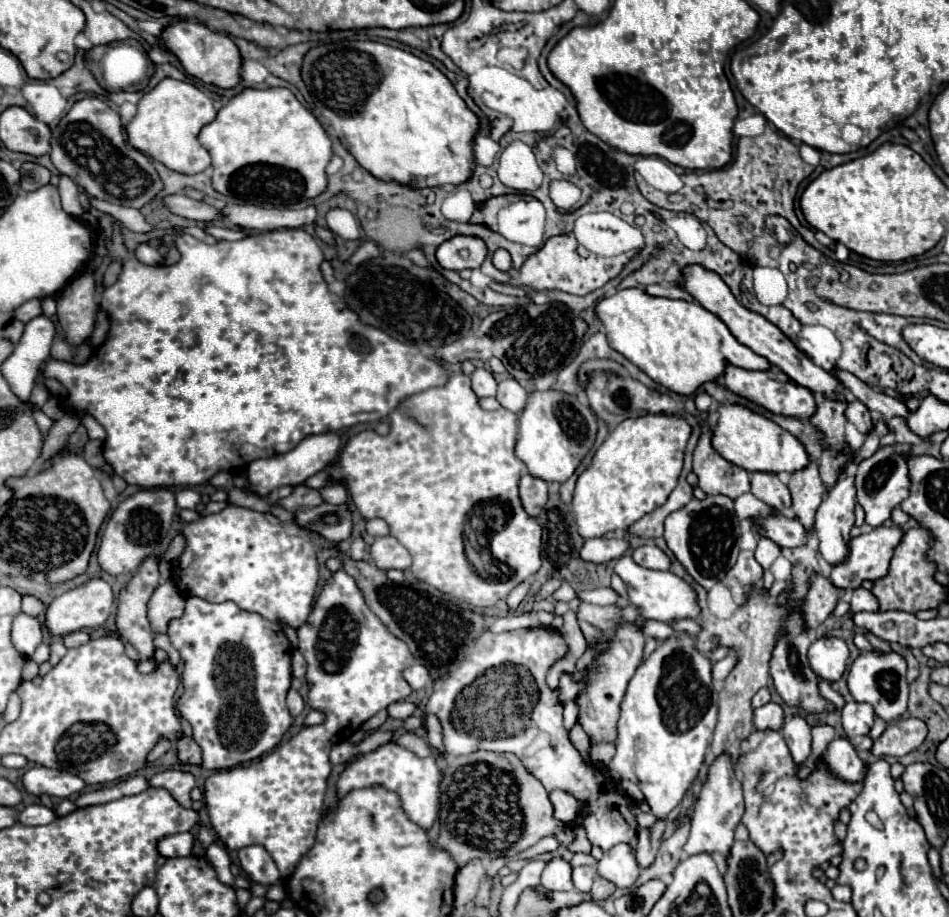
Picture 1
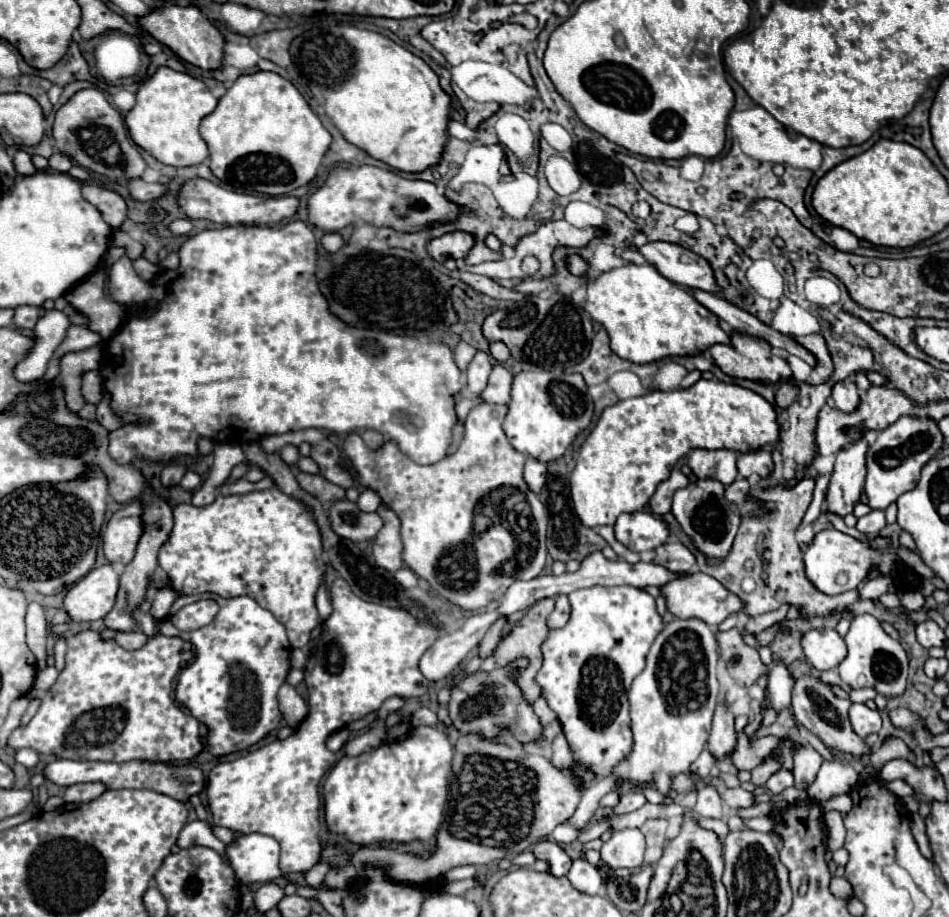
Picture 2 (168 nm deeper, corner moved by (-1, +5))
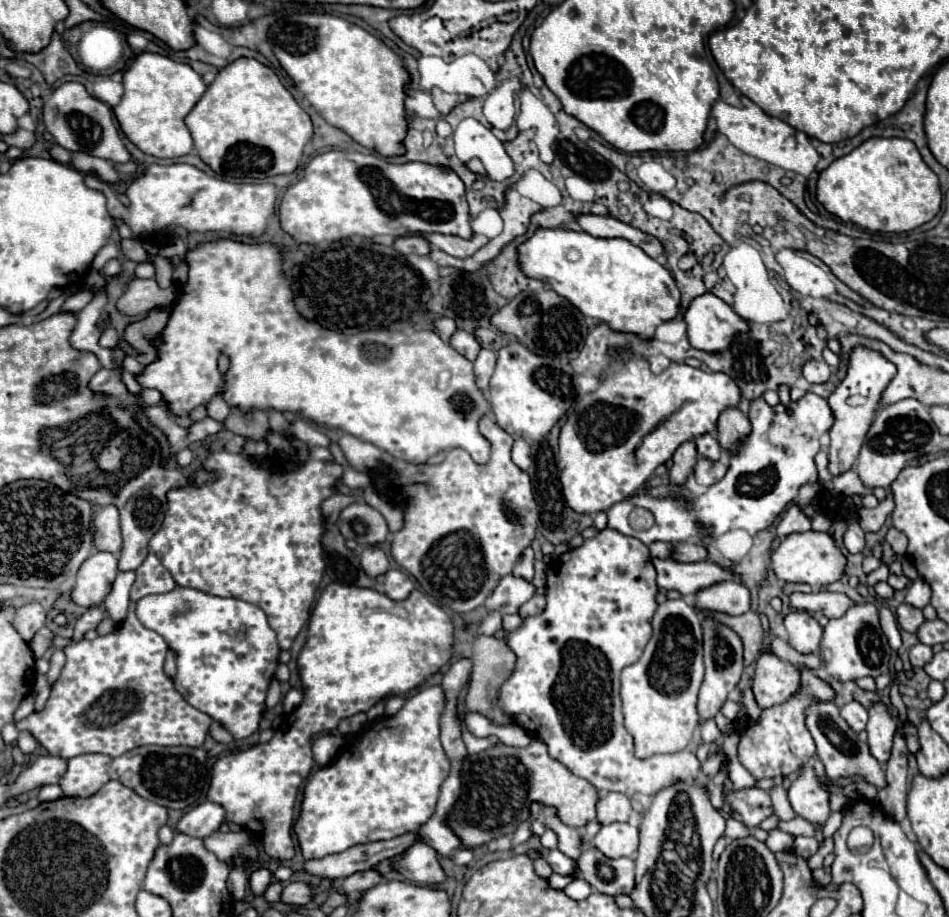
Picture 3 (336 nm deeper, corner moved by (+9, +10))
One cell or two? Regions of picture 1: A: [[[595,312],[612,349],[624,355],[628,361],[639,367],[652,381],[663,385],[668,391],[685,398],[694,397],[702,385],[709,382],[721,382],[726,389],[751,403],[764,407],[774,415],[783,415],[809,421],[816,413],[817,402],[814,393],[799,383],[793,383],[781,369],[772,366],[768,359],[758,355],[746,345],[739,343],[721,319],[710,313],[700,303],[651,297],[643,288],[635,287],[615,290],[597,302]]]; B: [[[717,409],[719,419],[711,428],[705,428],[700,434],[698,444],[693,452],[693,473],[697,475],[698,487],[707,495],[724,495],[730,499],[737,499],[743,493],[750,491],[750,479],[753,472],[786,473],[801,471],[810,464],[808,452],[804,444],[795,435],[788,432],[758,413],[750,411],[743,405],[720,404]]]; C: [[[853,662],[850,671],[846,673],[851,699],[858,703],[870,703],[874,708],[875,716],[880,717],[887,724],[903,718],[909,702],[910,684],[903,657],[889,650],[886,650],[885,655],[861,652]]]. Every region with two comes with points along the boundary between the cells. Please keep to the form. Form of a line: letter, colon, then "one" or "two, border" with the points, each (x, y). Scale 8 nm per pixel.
A: two, border (773, 367), (767, 370), (747, 370), (728, 363), (724, 367), (721, 381)
B: two, border (710, 428), (712, 432), (711, 444), (729, 462), (741, 466), (750, 474)
C: one

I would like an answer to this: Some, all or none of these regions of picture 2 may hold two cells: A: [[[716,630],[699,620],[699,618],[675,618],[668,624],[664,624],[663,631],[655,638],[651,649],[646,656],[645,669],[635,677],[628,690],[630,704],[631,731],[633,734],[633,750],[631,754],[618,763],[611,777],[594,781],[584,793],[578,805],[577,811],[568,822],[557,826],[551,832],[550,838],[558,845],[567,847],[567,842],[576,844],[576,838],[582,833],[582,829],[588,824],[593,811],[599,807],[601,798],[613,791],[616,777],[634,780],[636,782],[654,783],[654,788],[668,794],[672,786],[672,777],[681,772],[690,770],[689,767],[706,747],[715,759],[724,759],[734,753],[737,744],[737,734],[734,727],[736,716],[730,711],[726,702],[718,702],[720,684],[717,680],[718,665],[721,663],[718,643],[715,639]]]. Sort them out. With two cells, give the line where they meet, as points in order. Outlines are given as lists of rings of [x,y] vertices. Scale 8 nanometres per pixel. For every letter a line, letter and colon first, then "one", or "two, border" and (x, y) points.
A: two, border (718, 702), (714, 706), (712, 713), (706, 746)

